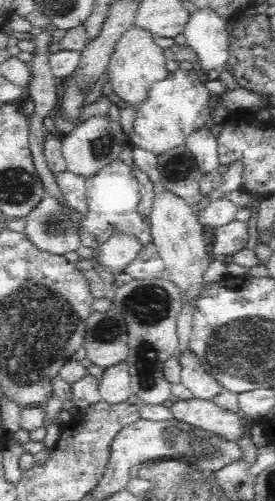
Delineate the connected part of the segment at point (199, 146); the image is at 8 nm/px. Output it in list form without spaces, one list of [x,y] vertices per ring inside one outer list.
[[[204,126],[198,133],[192,133],[185,147],[195,157],[201,177],[203,173],[217,175],[218,167],[221,165],[217,151],[218,143],[210,129]]]

